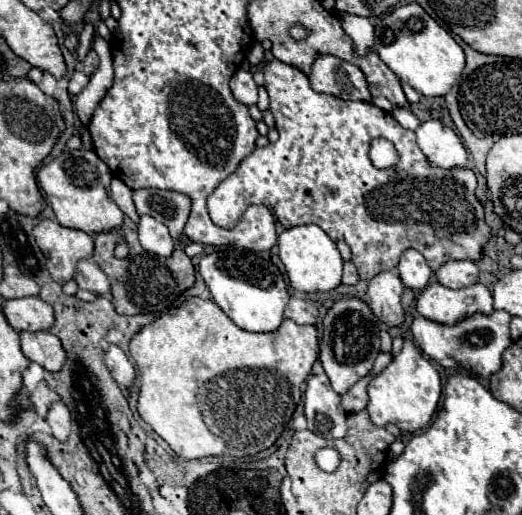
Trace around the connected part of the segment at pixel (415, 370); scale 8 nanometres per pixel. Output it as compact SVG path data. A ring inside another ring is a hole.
M405 340L401 352L393 356L389 366L369 380L367 394L367 412L375 426L395 424L401 432L415 432L425 428L437 410L441 396L441 378L433 362L419 350L419 346L415 346L411 340Z

